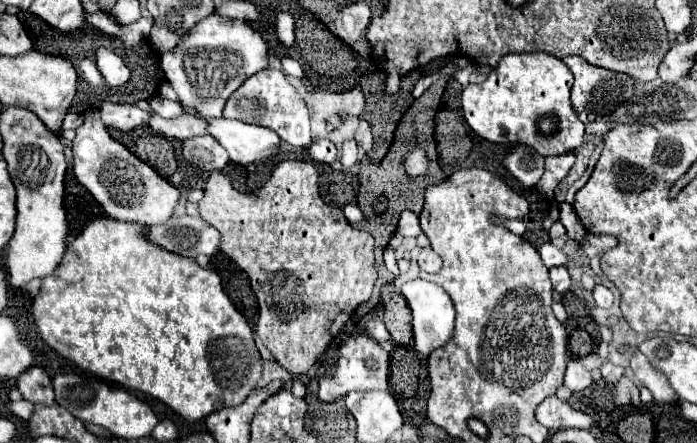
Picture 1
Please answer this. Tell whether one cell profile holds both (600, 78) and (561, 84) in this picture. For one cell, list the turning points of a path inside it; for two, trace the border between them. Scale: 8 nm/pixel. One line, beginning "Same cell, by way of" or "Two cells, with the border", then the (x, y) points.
Two cells, with the border (562, 59), (573, 73), (573, 87), (570, 97), (572, 107), (578, 119), (587, 125)

